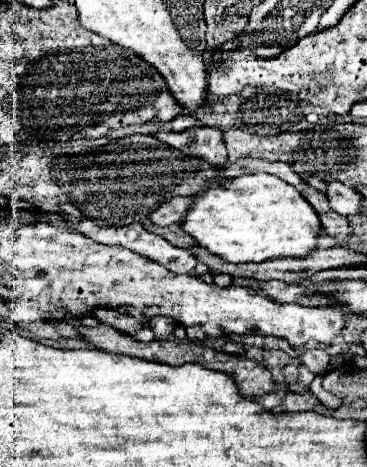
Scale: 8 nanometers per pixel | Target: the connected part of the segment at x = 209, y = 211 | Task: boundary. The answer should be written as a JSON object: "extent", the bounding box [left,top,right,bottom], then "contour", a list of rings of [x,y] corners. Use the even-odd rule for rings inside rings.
{"extent":[182,173,320,263],"contour":[[[248,173],[248,175],[240,175],[240,177],[234,177],[234,179],[224,179],[220,185],[218,185],[218,179],[212,181],[210,187],[206,187],[204,191],[200,191],[196,197],[194,197],[194,203],[190,205],[188,209],[188,215],[184,215],[182,219],[182,229],[184,233],[188,233],[196,245],[200,247],[206,247],[210,253],[222,257],[224,261],[228,263],[262,263],[262,261],[268,261],[268,259],[276,259],[276,257],[304,257],[308,253],[312,253],[316,249],[316,243],[318,243],[318,231],[320,231],[320,219],[316,215],[316,211],[310,207],[310,203],[292,187],[288,185],[286,181],[274,177],[274,175],[268,175],[268,173]]]}

